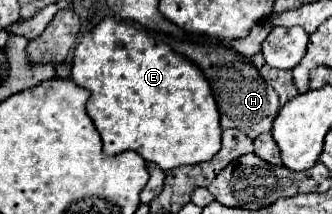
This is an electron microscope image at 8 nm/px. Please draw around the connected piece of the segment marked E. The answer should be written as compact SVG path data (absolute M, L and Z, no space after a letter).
M103 18L75 48L71 80L91 92L87 100L87 114L101 134L103 152L109 156L133 150L147 162L155 162L161 170L171 170L207 162L221 148L223 130L219 126L219 110L205 74L189 58L173 52L167 42L153 38L143 28L117 22L115 18Z

